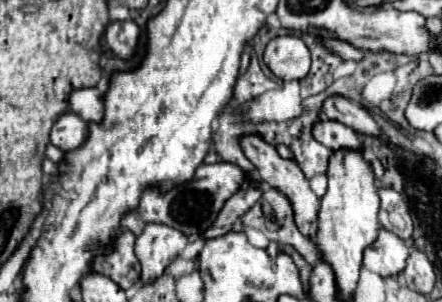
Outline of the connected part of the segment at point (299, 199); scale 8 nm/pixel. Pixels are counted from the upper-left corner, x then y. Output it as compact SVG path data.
M243 134L241 136L241 148L245 152L245 156L255 164L255 168L259 170L259 176L265 184L269 186L277 186L277 190L281 190L291 202L293 202L293 210L295 210L295 222L301 230L301 234L305 234L307 238L315 240L317 234L317 214L319 214L319 198L315 196L315 192L309 188L309 182L305 180L301 168L295 164L295 160L283 160L275 148L271 144L267 144L263 140L261 134Z

